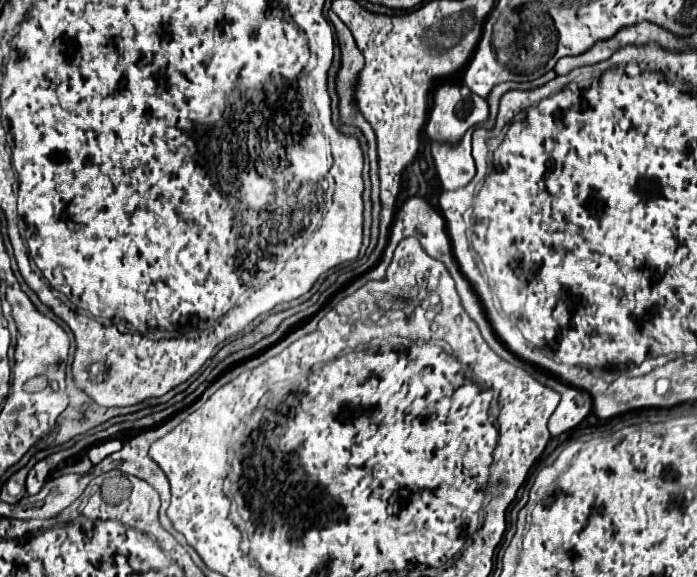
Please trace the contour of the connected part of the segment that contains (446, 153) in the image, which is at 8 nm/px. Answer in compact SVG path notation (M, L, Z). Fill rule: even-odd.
M465 133L463 141L457 147L433 143L431 153L443 189L461 189L475 177L475 161L471 155L471 133Z

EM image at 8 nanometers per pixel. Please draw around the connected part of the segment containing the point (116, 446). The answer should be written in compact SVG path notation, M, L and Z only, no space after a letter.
M111 439L99 445L93 446L88 452L88 458L93 465L100 463L107 455L110 455L122 448L123 442L119 439Z

